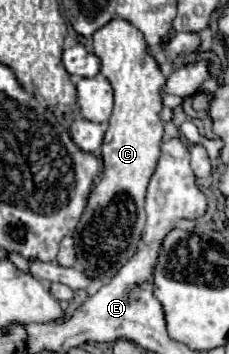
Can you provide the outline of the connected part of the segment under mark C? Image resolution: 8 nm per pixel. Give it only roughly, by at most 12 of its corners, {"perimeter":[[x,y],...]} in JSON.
{"perimeter":[[126,19],[94,33],[114,89],[74,239],[108,279],[136,253],[166,75]]}

